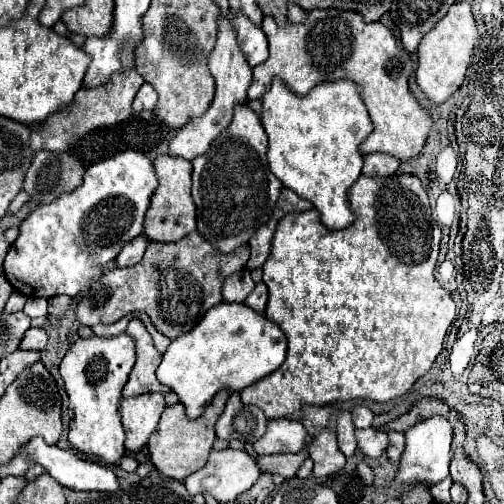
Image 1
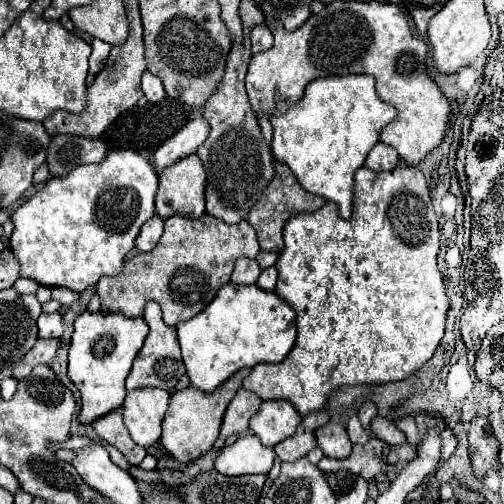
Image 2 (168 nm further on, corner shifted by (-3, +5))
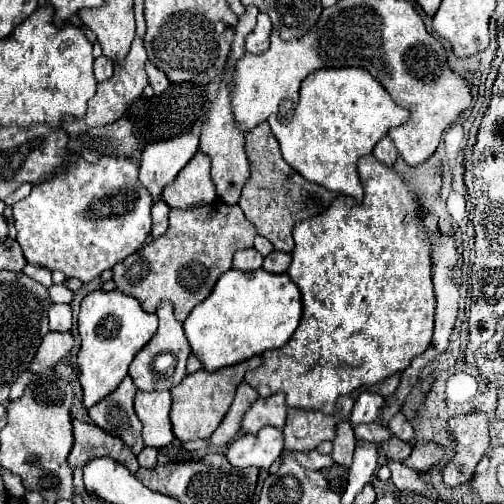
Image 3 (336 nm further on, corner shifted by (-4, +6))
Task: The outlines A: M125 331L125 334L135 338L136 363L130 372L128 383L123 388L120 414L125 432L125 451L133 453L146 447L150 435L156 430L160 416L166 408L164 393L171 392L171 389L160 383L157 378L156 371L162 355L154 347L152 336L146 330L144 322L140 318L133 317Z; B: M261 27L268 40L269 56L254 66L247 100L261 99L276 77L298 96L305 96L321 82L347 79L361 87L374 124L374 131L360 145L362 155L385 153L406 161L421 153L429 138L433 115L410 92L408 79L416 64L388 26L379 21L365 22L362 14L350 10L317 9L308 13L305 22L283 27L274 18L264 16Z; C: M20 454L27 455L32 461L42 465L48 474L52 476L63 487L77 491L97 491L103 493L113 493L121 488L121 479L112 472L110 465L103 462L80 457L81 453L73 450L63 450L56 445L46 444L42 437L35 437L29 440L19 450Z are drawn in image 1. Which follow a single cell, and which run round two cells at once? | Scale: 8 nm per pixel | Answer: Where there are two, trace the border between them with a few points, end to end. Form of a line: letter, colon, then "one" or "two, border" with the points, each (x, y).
A: two, border (163, 394), (160, 392), (146, 392), (123, 398)
B: one
C: one

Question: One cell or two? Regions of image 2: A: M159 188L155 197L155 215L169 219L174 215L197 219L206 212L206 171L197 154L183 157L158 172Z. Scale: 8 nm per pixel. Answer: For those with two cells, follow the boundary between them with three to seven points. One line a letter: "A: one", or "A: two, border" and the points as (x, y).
A: one

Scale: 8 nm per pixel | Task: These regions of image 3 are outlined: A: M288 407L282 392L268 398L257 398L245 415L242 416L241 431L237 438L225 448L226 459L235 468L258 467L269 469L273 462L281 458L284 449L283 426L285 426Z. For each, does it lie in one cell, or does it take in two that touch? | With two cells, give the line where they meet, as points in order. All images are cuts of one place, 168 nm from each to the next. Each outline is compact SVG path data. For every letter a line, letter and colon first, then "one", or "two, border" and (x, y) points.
A: two, border (282, 428), (265, 425), (255, 433), (240, 434)

